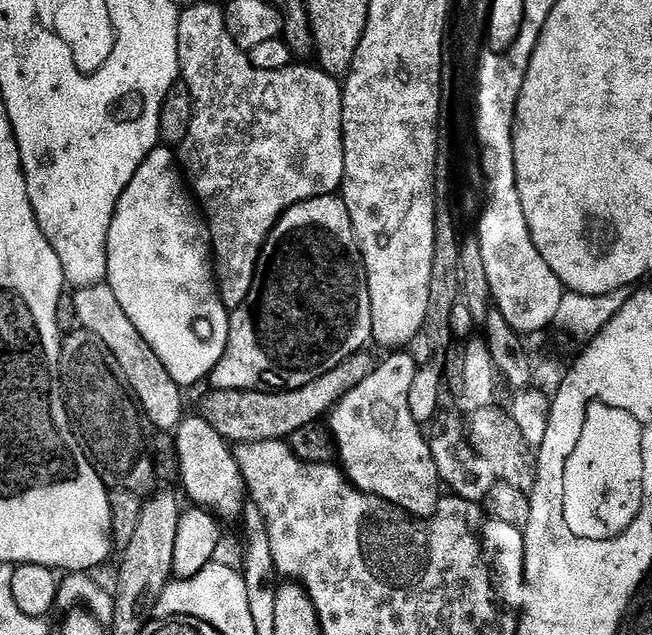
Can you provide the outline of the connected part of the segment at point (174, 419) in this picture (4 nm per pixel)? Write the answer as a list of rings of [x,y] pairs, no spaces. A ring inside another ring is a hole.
[[[107,283],[85,284],[77,287],[72,296],[72,308],[80,319],[79,327],[100,341],[100,347],[114,361],[115,371],[134,397],[139,411],[160,426],[175,427],[185,415],[181,385],[174,383],[159,360],[153,357],[130,318],[123,313],[114,290]]]

